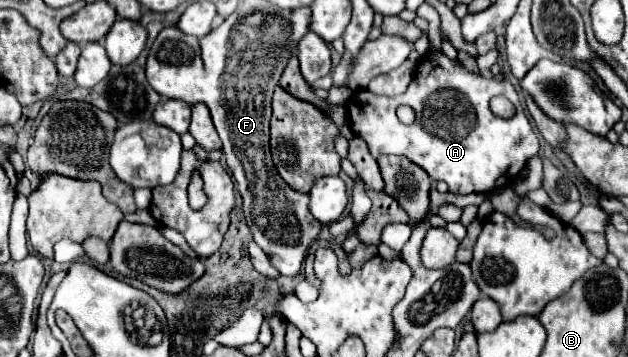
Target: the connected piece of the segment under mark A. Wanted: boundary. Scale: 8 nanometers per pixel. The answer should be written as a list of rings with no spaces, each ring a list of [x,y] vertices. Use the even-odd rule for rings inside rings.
[[[433,49],[419,59],[415,77],[403,95],[373,97],[369,91],[361,91],[361,93],[355,93],[355,97],[347,105],[347,109],[349,109],[349,123],[351,123],[353,133],[359,135],[361,139],[365,139],[365,143],[369,145],[369,151],[373,153],[375,159],[379,155],[407,157],[409,161],[413,161],[415,165],[425,169],[427,175],[435,183],[445,181],[449,185],[449,191],[461,193],[461,195],[491,193],[491,191],[505,187],[507,183],[513,183],[517,179],[517,175],[521,173],[523,165],[527,165],[527,161],[531,157],[535,157],[539,151],[539,139],[529,125],[529,119],[519,103],[517,91],[513,89],[513,85],[507,79],[497,81],[497,79],[485,79],[481,75],[475,75],[475,73],[467,71],[457,59],[449,59],[441,51],[433,51]],[[495,95],[503,95],[513,103],[513,107],[515,107],[513,117],[501,119],[489,109],[489,101]],[[399,105],[409,105],[415,111],[415,121],[411,125],[403,125],[395,117],[395,109]]]

